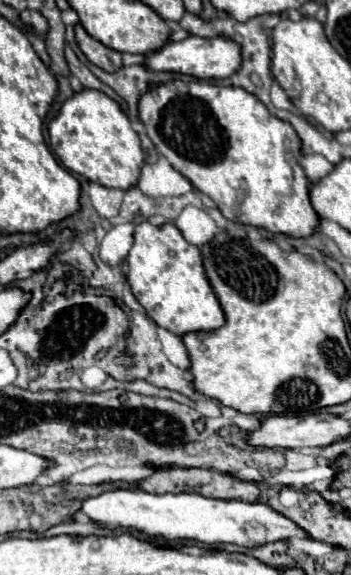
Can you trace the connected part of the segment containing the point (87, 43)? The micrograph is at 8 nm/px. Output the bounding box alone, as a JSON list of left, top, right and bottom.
[76,25,122,73]

